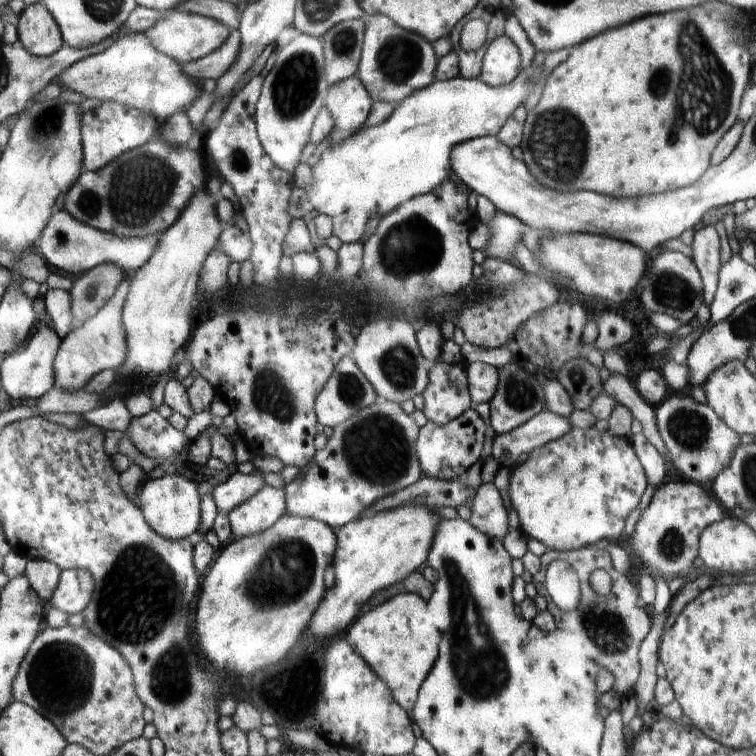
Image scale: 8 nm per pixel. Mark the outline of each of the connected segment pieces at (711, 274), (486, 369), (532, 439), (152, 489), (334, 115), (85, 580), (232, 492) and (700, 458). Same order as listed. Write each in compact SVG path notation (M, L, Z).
M705 226L705 228L695 228L695 236L691 242L691 258L697 264L697 270L703 280L703 302L709 308L717 284L719 284L719 238L715 232L715 226Z
M469 362L467 368L467 380L469 380L469 390L471 390L471 400L477 406L479 402L493 400L497 392L497 382L499 374L497 368L485 362Z
M541 412L533 416L523 426L515 428L509 434L493 436L491 458L499 464L499 468L511 470L517 462L519 454L529 454L535 448L545 446L547 442L561 440L571 430L569 420L565 416L557 416L553 412Z
M163 476L159 480L147 480L141 490L141 510L147 516L149 526L169 540L187 540L187 536L199 532L203 528L203 496L199 494L197 482L185 476Z
M357 76L329 86L323 104L335 124L345 134L353 134L363 128L373 108L373 98Z
M63 570L59 588L49 608L55 606L67 614L75 614L75 612L83 614L93 602L95 588L97 588L97 580L91 570Z
M259 470L253 474L235 472L229 476L229 480L223 486L213 488L213 494L219 504L219 510L227 510L231 514L235 508L239 508L241 504L245 504L247 500L263 492L263 488L267 488L265 472L259 472Z
M669 394L659 406L655 406L655 420L657 420L657 432L665 444L665 448L671 454L673 464L677 466L677 472L695 484L711 486L713 480L723 472L735 454L739 434L731 430L721 418L713 414L715 410L711 406L695 402L689 394Z

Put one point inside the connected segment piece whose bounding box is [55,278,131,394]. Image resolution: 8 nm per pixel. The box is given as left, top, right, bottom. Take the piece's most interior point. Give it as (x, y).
(102, 344)

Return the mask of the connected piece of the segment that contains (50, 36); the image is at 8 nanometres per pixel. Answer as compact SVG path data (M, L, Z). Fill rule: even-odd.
M43 2L31 4L19 14L17 34L25 48L41 58L55 56L65 46L63 28Z

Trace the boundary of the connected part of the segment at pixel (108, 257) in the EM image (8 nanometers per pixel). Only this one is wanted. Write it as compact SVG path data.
M63 208L51 218L51 224L47 224L47 228L43 230L43 236L39 238L39 254L49 262L51 270L59 270L73 278L81 278L83 274L91 272L101 264L119 264L119 268L123 268L125 274L131 276L153 258L161 238L163 234L145 238L123 238L117 234L109 234L77 220L69 210Z

